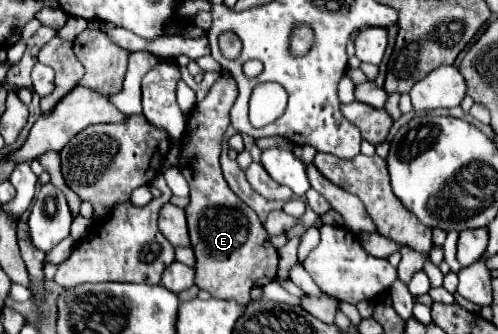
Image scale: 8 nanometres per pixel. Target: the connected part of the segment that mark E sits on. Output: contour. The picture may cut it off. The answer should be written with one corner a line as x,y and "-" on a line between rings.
220,75
214,85
210,87
206,99
198,103
188,119
186,127
186,139
182,143
182,155
180,155
180,171
190,183
190,205
186,207
186,219
188,219
188,231
190,231
190,247
196,255
196,285
204,291
208,291
214,299
232,299
240,303
242,307
250,303
250,289
262,287
276,279
278,269
278,253
270,245
270,237
266,229
262,227
258,215
242,203
228,187
228,183
222,177
220,171
220,141
230,125
228,111
232,109
232,103
236,101
236,81
230,75

